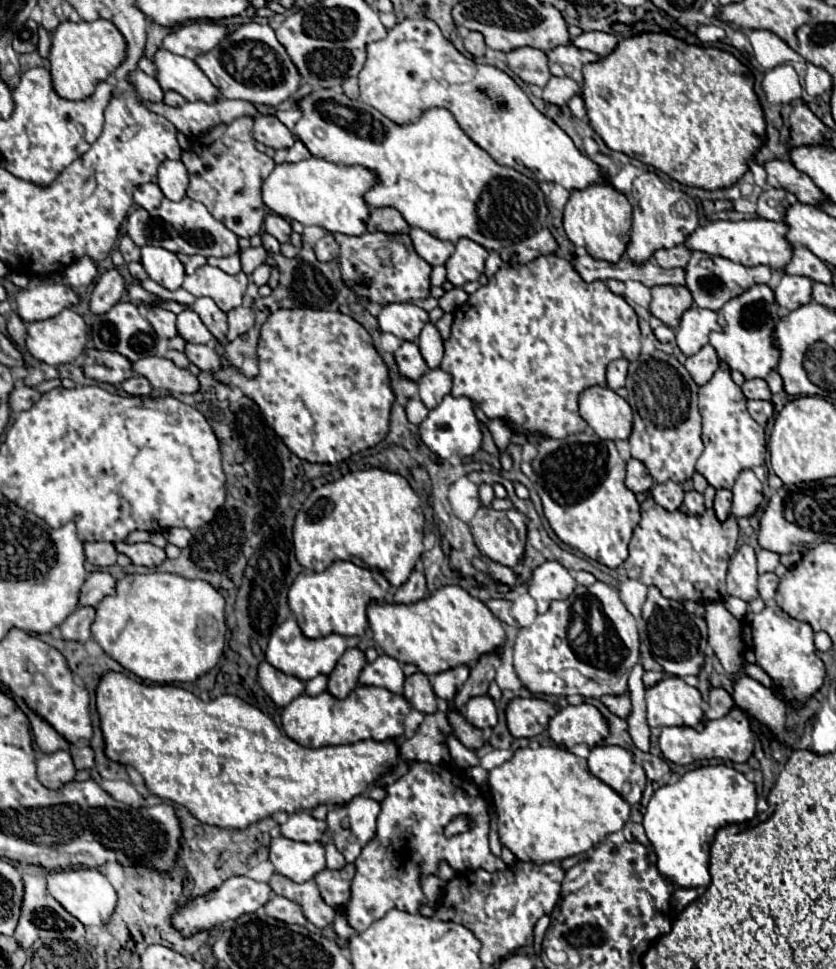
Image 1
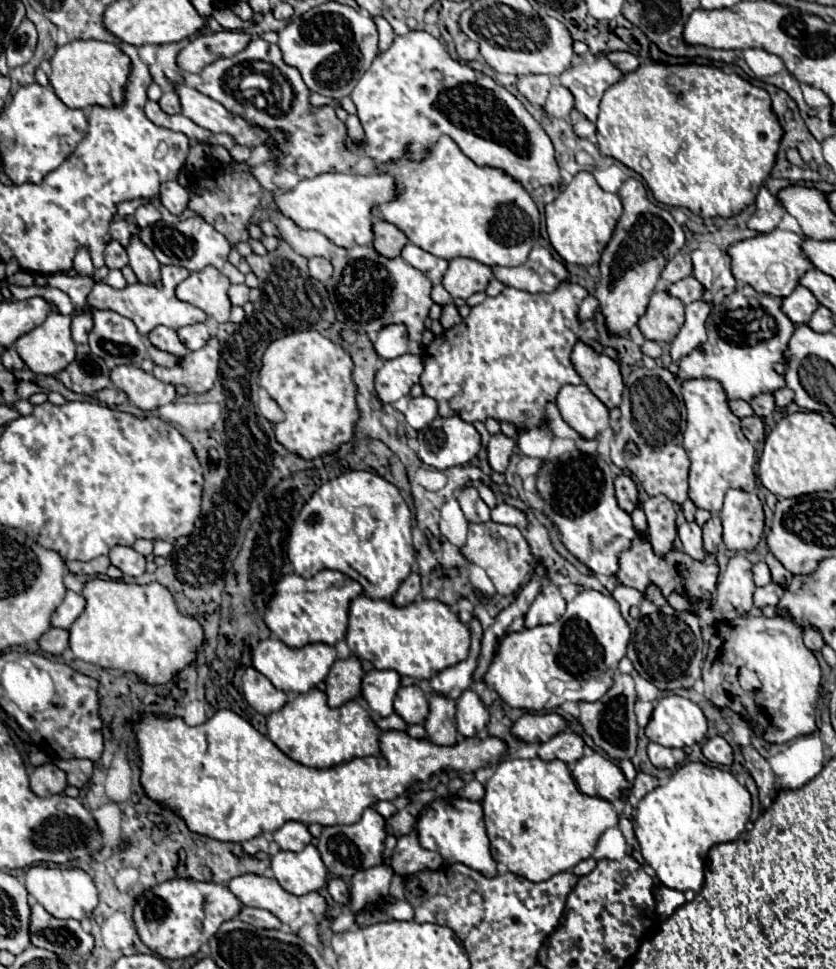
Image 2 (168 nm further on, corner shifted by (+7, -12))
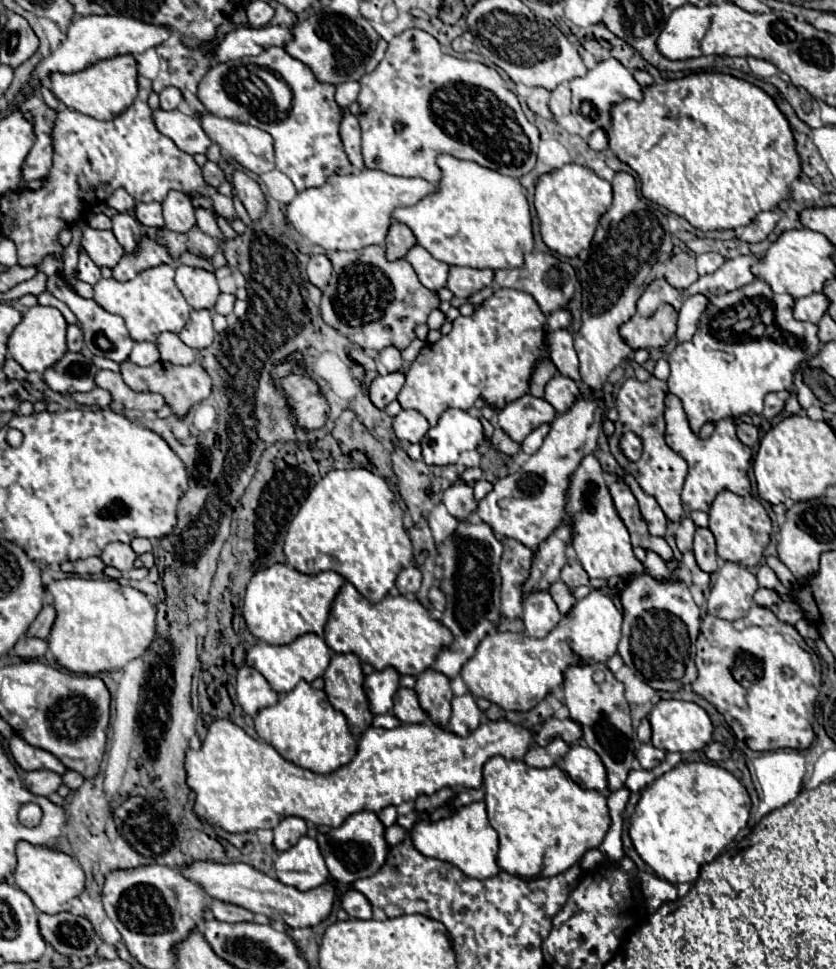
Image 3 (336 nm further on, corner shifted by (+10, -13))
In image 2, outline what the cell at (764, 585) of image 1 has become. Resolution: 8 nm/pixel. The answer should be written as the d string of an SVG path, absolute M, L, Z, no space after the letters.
M770 582L770 584L762 586L762 588L756 588L756 592L754 592L754 606L756 608L776 606L780 596L782 596L782 586L778 586L776 582Z

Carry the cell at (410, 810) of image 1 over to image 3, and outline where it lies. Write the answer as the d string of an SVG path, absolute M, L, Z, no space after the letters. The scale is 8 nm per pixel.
M471 803L461 807L453 817L441 819L437 823L419 821L410 833L414 847L425 857L447 861L465 875L473 879L489 879L497 875L497 831L489 825L485 803Z

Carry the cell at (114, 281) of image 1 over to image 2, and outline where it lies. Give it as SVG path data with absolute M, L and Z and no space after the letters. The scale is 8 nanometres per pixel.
M86 310L82 316L72 316L72 338L78 344L88 342L88 334L92 330L92 314Z

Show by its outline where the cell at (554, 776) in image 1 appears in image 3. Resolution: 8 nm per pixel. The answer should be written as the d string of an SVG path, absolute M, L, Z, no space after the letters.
M493 757L483 767L483 785L485 785L485 805L491 827L499 835L499 867L509 875L521 879L541 879L553 877L561 871L567 871L573 863L581 861L585 851L599 847L609 831L609 809L607 799L593 789L581 789L565 771L557 765L547 769L535 769L523 761L507 761L503 757Z

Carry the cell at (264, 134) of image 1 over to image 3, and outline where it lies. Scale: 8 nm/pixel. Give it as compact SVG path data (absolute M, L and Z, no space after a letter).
M157 109L153 113L153 117L155 117L157 129L165 137L169 137L181 151L185 151L189 155L205 153L207 147L211 145L201 123L195 117L181 113L179 109L173 109L173 111Z

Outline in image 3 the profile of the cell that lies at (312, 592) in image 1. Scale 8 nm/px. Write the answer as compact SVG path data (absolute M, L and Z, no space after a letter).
M283 563L261 569L247 583L243 601L243 619L247 623L247 629L253 637L269 645L287 645L305 633L317 633L319 637L323 637L323 627L327 623L331 603L343 583L345 579L335 571L303 575Z

